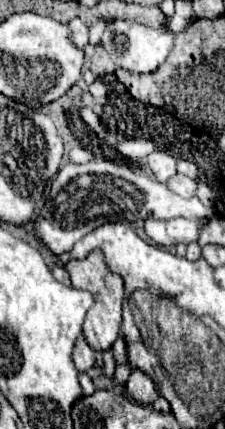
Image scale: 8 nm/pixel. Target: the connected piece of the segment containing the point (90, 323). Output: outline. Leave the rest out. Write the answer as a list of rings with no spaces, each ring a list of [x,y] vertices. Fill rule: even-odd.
[[[92,250],[84,260],[70,260],[64,268],[68,270],[74,288],[90,290],[90,292],[96,294],[96,304],[88,310],[88,318],[84,322],[84,338],[86,338],[86,342],[96,352],[104,352],[104,350],[112,348],[112,344],[116,342],[116,338],[120,334],[120,326],[122,326],[124,280],[118,274],[110,272],[110,268],[104,262],[104,254],[100,250]]]

